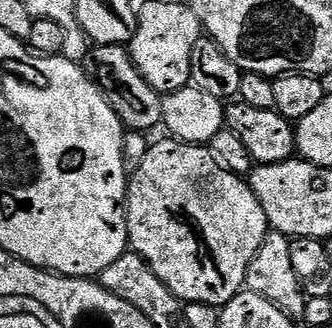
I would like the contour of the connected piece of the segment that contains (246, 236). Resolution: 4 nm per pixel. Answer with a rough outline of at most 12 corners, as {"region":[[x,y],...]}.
{"region":[[149,144],[128,244],[177,299],[222,307],[270,231],[211,148]]}

